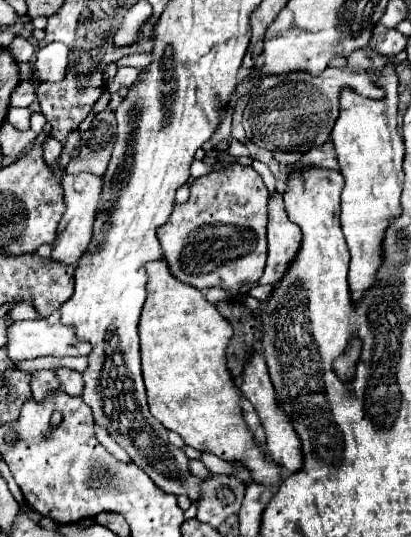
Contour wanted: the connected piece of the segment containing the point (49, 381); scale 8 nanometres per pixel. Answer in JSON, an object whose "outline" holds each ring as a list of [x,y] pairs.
{"outline":[[[33,371],[31,375],[31,391],[33,391],[33,397],[41,399],[49,389],[59,389],[57,385],[57,379],[53,377],[51,371]]]}

